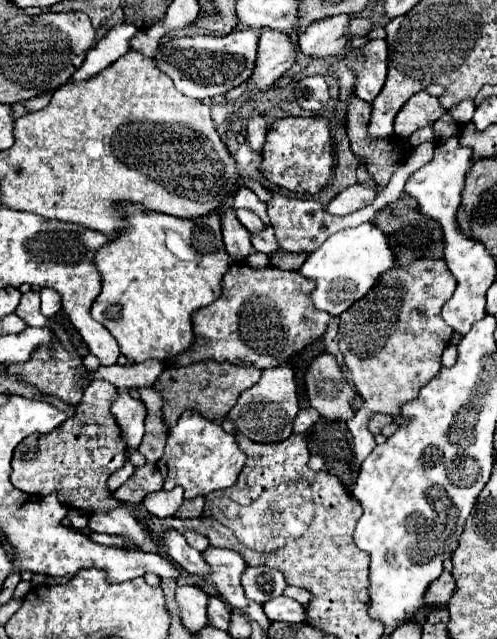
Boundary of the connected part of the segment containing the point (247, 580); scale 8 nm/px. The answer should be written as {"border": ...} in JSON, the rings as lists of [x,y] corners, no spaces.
{"border":[[[252,566],[242,574],[242,586],[250,600],[264,604],[270,598],[276,598],[284,592],[286,582],[282,572],[272,570],[268,566]]]}

